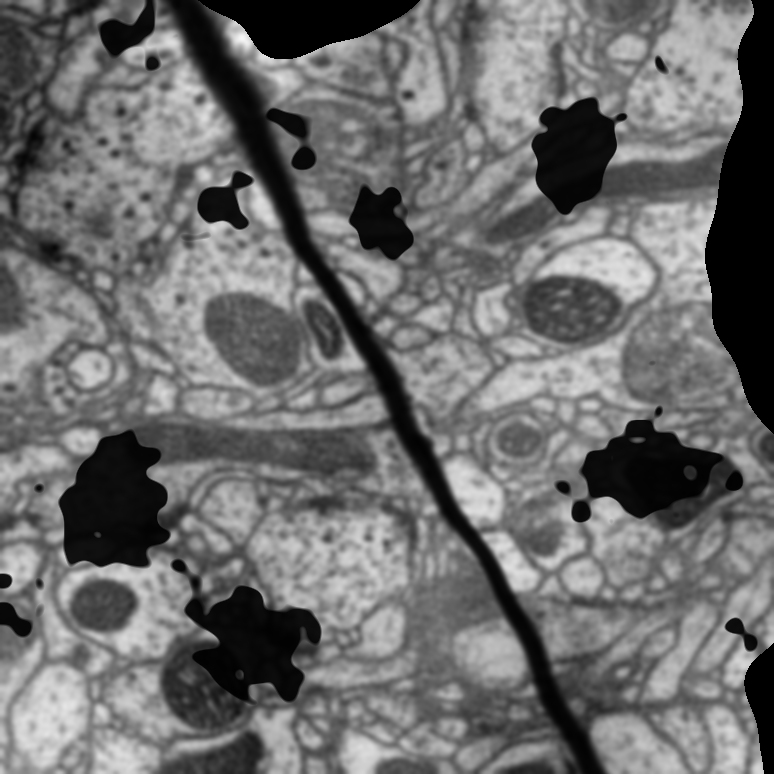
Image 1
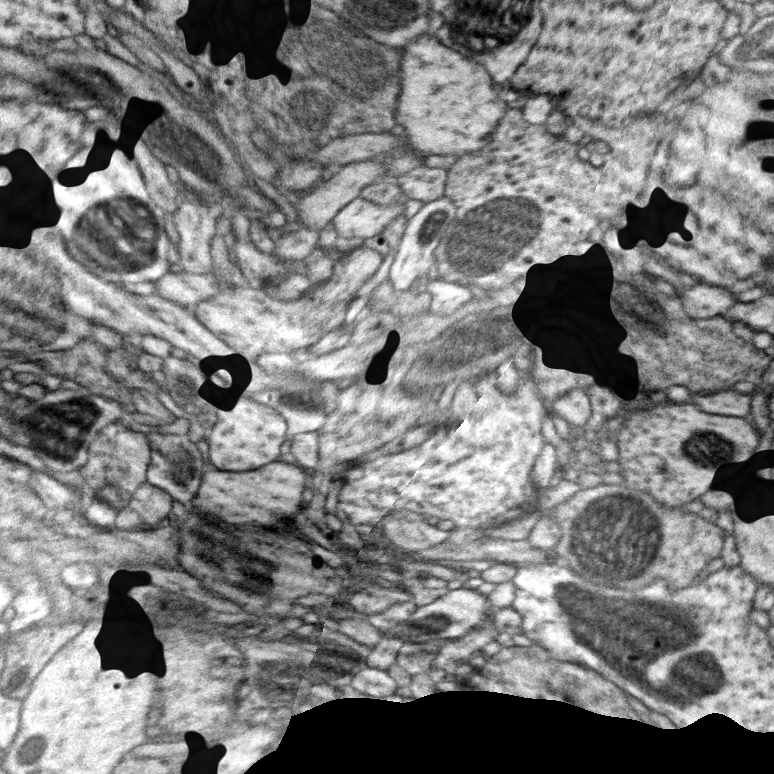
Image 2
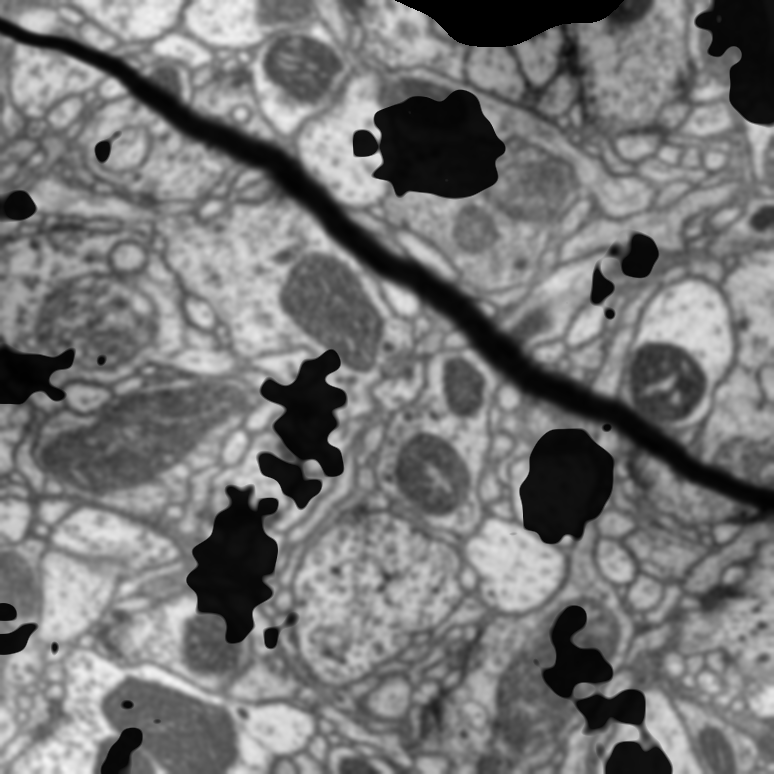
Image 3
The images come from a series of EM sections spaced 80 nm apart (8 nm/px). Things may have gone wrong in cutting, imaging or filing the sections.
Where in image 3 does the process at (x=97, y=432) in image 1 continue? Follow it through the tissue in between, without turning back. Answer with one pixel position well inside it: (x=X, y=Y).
(x=86, y=398)

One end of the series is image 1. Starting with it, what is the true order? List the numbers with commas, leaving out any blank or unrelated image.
1, 2, 3

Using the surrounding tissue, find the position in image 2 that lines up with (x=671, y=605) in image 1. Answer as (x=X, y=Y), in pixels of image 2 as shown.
(x=68, y=536)

